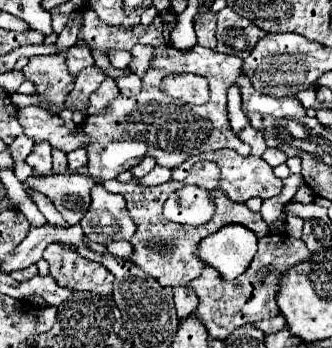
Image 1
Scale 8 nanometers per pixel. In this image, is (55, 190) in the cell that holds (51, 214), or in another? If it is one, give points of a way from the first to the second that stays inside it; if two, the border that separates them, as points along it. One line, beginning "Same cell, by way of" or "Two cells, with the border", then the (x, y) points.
Two cells, with the border (28, 189), (34, 189), (48, 197), (49, 201), (54, 203), (58, 212), (60, 212), (69, 225)

